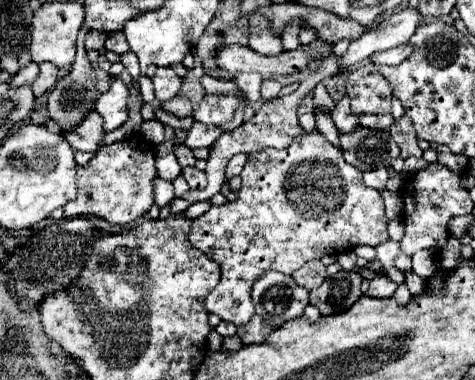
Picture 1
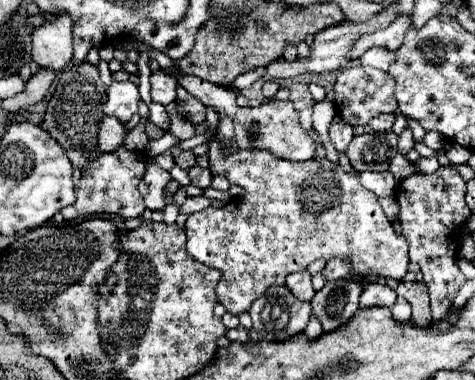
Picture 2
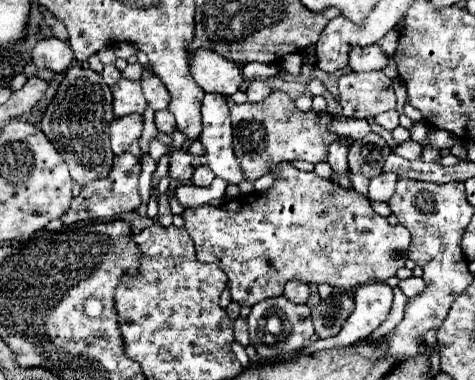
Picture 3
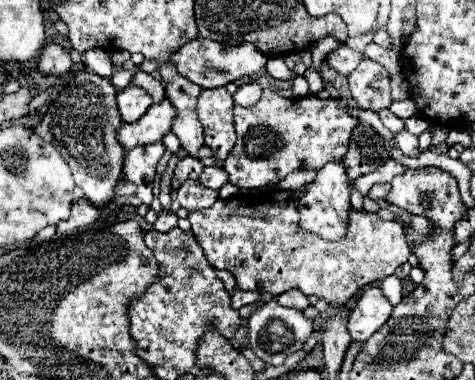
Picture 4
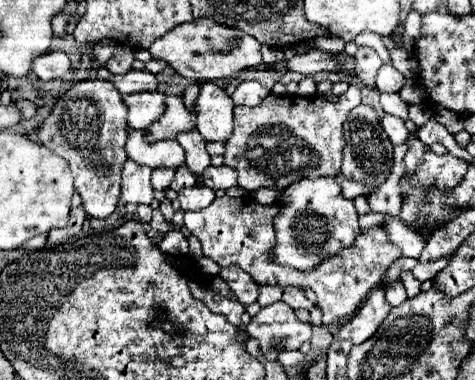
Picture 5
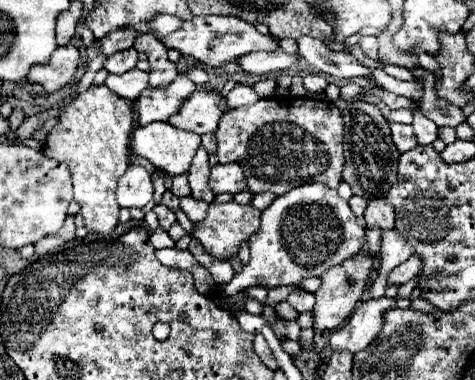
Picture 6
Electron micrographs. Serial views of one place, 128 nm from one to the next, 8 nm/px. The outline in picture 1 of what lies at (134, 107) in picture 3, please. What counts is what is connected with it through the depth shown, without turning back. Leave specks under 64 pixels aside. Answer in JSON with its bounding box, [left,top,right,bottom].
[94,78,128,132]

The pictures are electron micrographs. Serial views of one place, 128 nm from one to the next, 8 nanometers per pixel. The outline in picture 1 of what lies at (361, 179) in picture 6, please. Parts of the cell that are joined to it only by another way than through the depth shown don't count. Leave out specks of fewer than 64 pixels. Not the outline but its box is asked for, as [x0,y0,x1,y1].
[340,126,400,170]

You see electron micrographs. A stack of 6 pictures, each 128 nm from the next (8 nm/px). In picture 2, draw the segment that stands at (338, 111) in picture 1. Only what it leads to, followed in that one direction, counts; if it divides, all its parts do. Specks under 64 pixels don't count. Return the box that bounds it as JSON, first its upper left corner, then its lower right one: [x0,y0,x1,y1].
[330,116,354,152]

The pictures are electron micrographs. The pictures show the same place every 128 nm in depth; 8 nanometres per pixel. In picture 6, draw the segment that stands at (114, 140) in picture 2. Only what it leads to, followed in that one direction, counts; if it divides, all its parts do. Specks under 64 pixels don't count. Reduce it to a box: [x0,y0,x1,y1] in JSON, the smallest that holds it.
[168,90,222,136]

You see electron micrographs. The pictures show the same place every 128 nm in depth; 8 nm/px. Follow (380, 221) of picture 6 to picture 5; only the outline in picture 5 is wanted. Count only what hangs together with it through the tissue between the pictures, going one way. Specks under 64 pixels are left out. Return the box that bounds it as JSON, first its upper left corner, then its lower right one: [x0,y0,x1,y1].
[368,144,406,216]

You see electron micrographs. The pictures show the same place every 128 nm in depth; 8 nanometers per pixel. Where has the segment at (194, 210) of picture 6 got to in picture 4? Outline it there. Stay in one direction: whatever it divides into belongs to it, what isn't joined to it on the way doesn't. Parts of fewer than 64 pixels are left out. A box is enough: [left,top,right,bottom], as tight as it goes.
[176,182,218,210]

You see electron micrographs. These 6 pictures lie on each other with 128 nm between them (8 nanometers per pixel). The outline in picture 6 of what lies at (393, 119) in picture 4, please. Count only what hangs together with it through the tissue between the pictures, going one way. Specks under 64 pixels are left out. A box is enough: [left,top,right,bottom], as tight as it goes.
[390,124,416,152]

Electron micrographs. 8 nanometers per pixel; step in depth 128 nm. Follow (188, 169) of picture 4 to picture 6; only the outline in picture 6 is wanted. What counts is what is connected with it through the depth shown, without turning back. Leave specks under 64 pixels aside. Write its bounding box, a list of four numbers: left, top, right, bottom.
[170,174,190,198]

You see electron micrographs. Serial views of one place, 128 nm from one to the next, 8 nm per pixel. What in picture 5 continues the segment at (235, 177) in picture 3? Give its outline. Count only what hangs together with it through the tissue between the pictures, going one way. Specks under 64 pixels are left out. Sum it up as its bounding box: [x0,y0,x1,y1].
[196,82,234,142]

